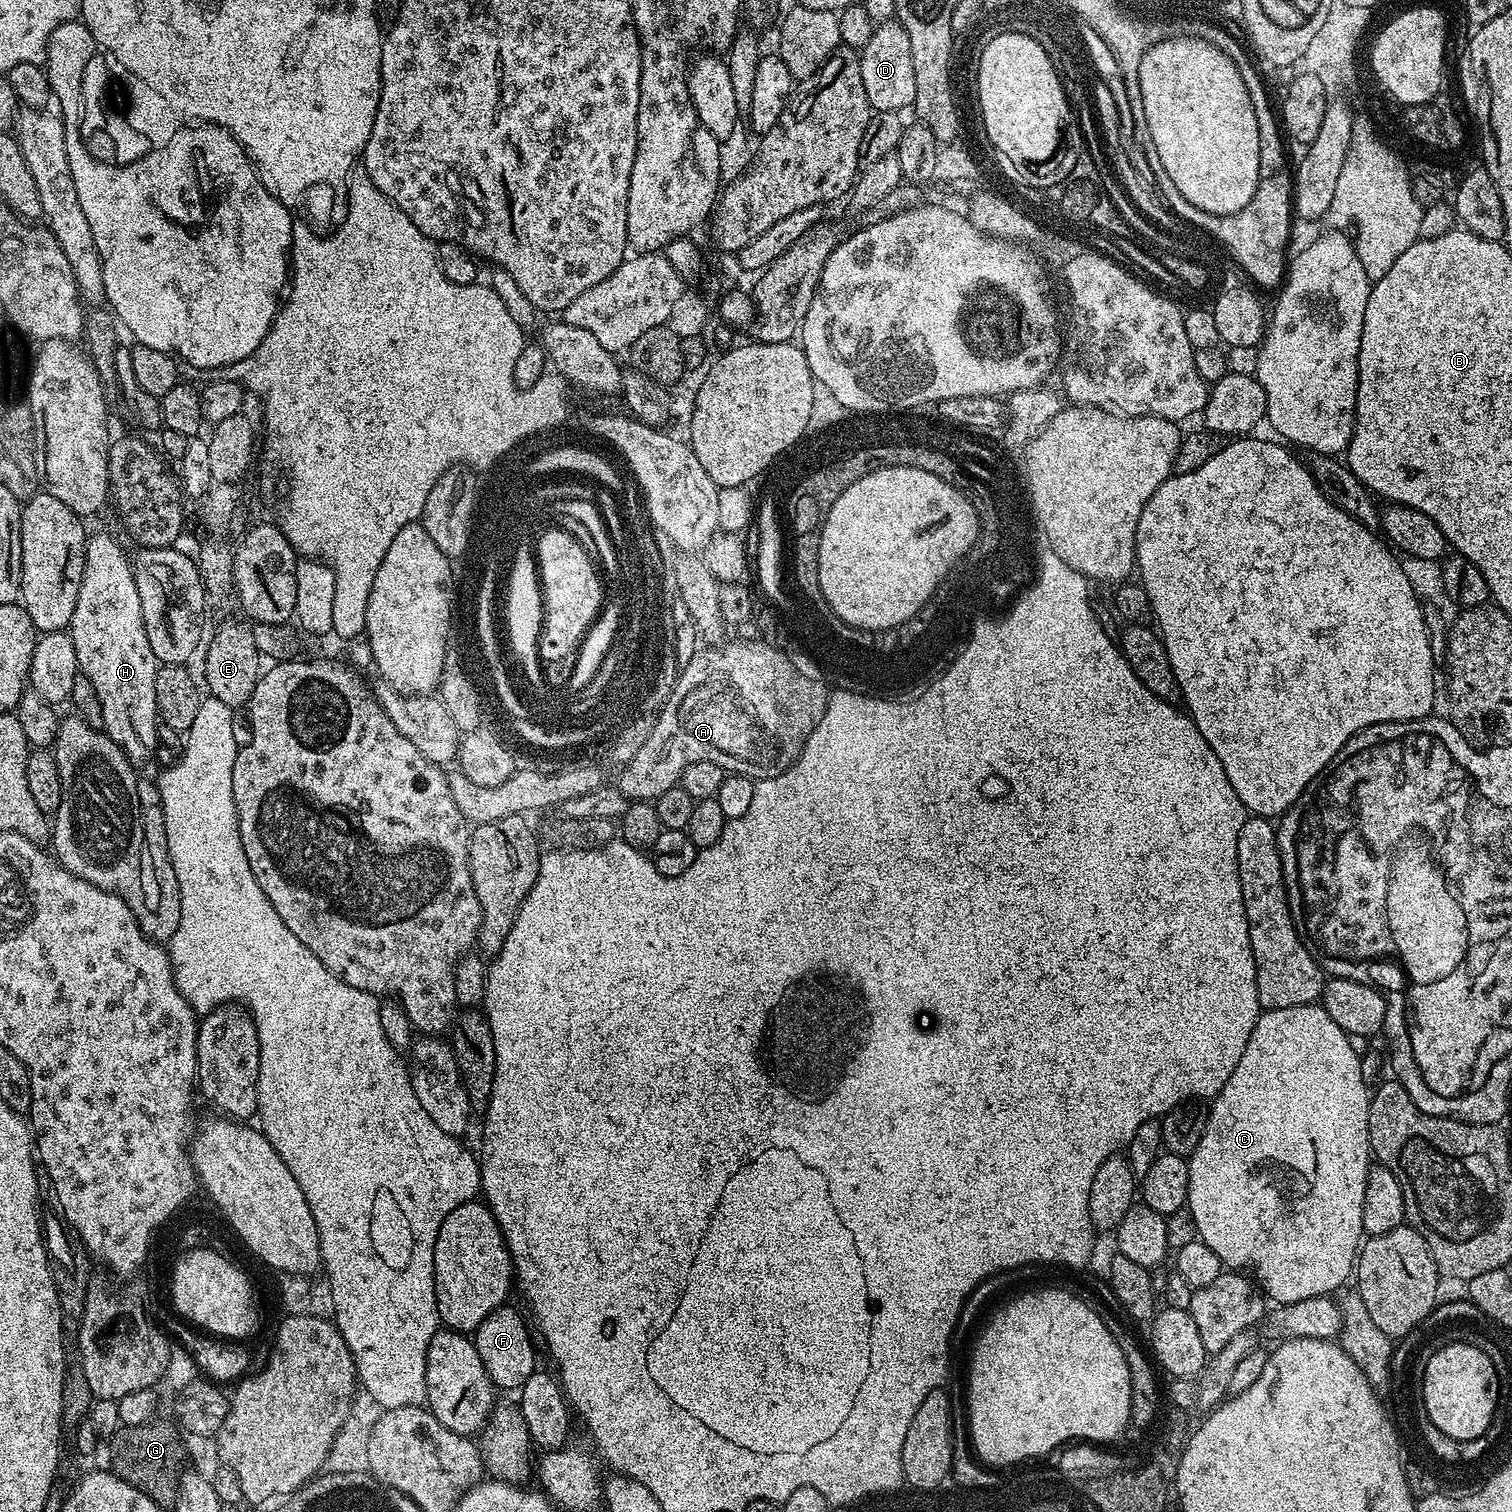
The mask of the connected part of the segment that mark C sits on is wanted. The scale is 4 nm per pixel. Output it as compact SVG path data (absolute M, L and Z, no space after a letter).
M1319 1003L1261 1011L1250 1034L1250 1042L1246 1042L1246 1050L1242 1050L1242 1058L1238 1061L1238 1066L1234 1066L1234 1074L1230 1074L1230 1082L1226 1082L1226 1086L1222 1086L1222 1090L1211 1101L1206 1134L1202 1134L1202 1142L1198 1142L1188 1160L1190 1190L1186 1207L1192 1213L1199 1239L1203 1240L1206 1246L1210 1246L1214 1254L1218 1254L1221 1265L1251 1274L1255 1283L1271 1299L1272 1296L1276 1299L1277 1305L1301 1302L1302 1299L1315 1296L1328 1296L1334 1293L1332 1291L1335 1288L1342 1287L1347 1280L1349 1283L1366 1236L1362 1226L1362 1206L1366 1202L1366 1178L1370 1167L1370 1088L1362 1078L1361 1053L1352 1049L1348 1038L1348 1033L1340 1029L1338 1022L1334 1022L1334 1018L1330 1018L1330 1014L1326 1014L1326 1010Z

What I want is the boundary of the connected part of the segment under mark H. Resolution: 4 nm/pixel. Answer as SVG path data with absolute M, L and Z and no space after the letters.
M96 532L84 541L84 573L78 590L78 602L74 606L74 618L70 625L79 671L98 690L102 702L102 728L109 738L128 755L129 761L140 756L140 766L153 763L156 755L158 713L156 711L156 669L158 662L142 622L142 602L138 602L138 586L134 586L134 574L129 553L108 532Z

